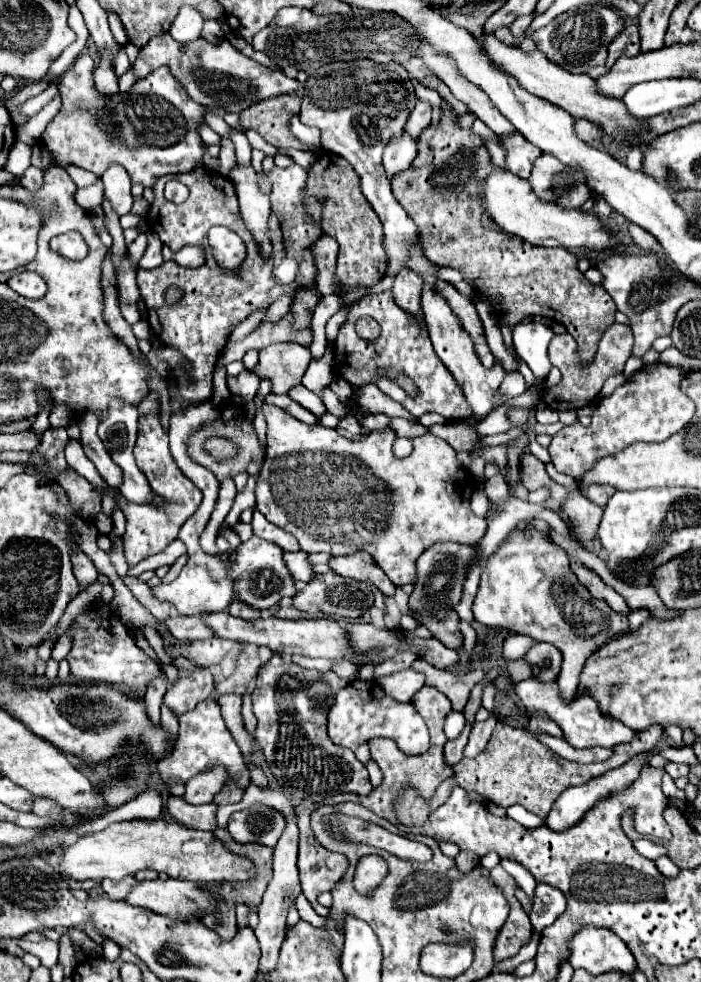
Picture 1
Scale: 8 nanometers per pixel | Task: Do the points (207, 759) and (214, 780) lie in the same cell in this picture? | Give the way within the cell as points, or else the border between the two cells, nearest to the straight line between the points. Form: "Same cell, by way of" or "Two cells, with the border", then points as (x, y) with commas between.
Two cells, with the border (185, 781), (190, 780), (190, 778), (199, 773), (207, 772), (215, 765), (223, 765), (227, 774), (227, 781)

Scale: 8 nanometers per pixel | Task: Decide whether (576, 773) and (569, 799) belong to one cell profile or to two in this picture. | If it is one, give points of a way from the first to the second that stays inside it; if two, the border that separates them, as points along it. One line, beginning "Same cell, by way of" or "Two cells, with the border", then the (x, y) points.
Two cells, with the border (547, 816), (558, 801), (560, 794), (566, 788), (584, 785), (592, 780), (592, 778), (597, 778), (604, 774)

